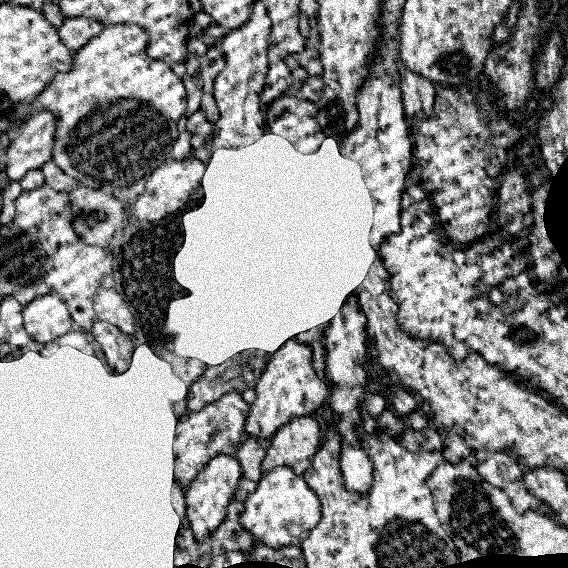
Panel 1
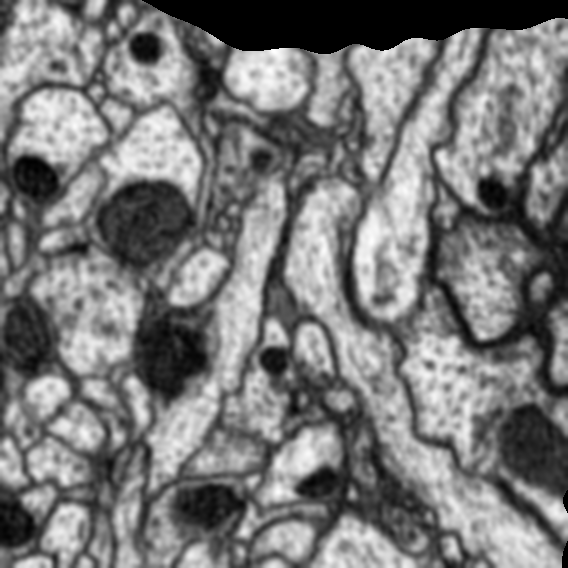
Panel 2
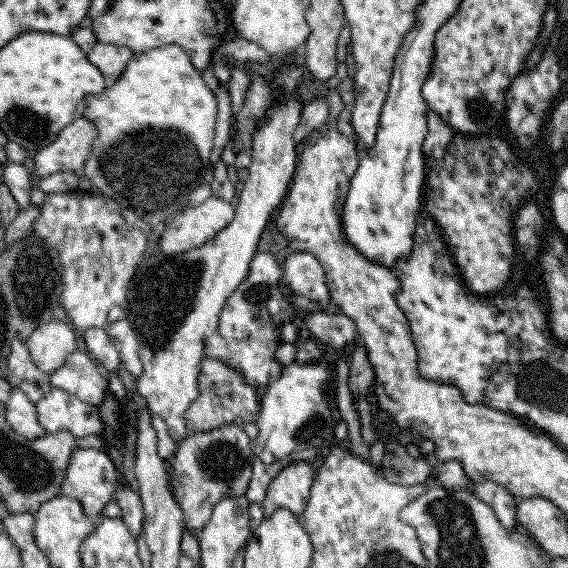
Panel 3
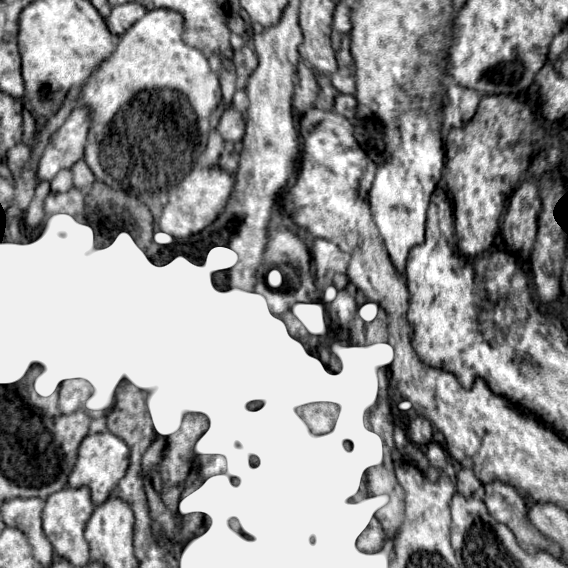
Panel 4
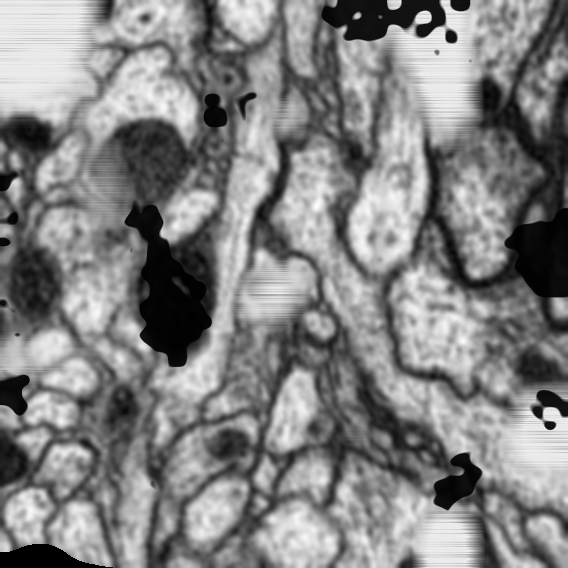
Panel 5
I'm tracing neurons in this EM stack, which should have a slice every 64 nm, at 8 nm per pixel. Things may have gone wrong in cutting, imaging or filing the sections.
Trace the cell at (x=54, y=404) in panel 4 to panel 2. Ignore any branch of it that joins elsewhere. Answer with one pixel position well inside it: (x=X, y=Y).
(x=9, y=471)

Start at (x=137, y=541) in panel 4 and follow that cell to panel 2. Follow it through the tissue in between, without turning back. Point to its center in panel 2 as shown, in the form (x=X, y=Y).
(x=102, y=546)

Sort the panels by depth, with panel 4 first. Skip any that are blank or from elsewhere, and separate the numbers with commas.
4, 1, 5, 3, 2

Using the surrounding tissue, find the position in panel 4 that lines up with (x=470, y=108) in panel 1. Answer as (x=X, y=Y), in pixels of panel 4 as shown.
(x=510, y=117)

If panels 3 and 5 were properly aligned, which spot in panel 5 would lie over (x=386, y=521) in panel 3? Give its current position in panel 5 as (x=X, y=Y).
(x=415, y=531)

